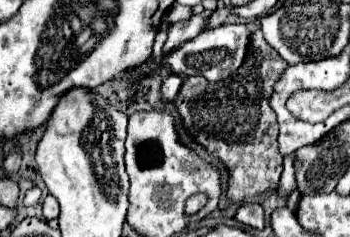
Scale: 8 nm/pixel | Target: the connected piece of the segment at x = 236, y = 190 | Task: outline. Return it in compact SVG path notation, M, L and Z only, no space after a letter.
M254 31L254 45L242 69L234 79L208 83L204 77L184 77L184 83L174 99L174 107L182 117L182 125L202 145L208 155L230 165L230 201L242 205L256 195L276 191L282 173L282 155L278 151L278 123L270 107L274 83L286 71L286 61L272 49L262 31Z

